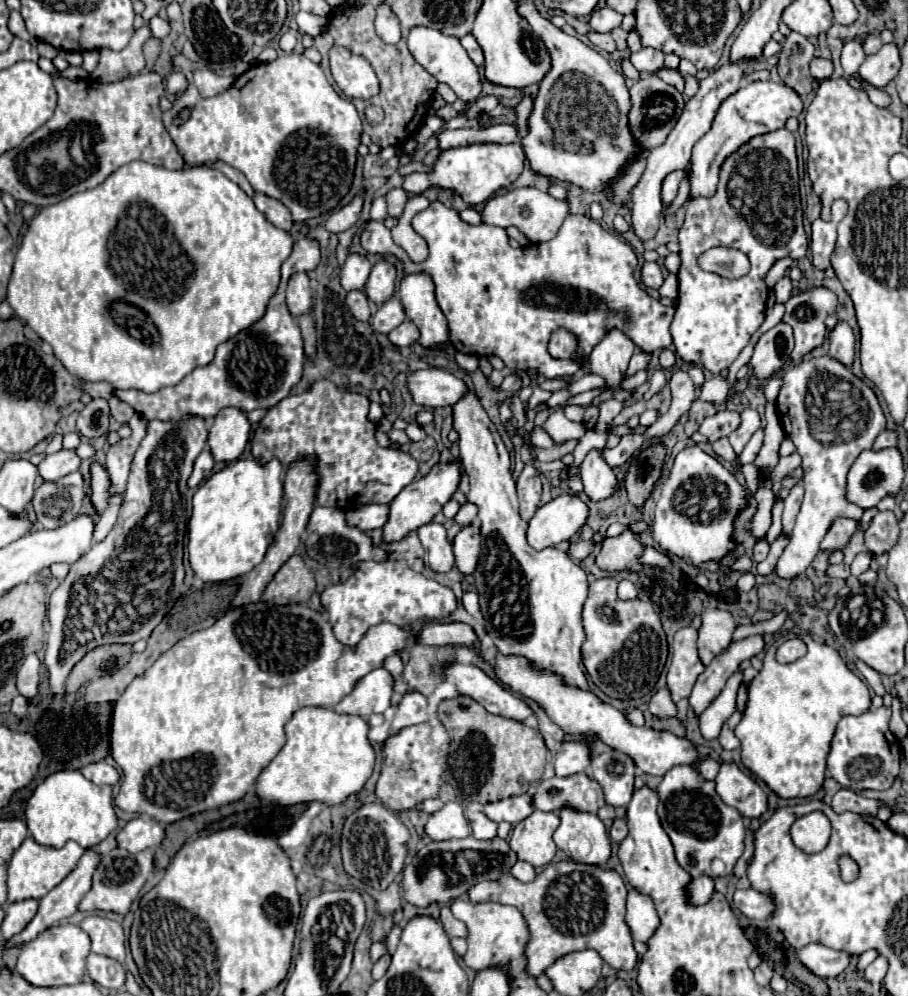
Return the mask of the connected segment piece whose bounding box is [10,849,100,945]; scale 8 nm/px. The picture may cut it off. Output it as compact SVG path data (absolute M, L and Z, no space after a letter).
M86 849L84 855L80 857L80 863L74 867L74 871L70 871L68 877L66 877L62 883L58 883L44 899L40 899L40 907L38 907L36 917L28 923L28 927L26 927L22 933L14 935L10 943L12 943L12 945L28 943L28 941L32 941L36 935L40 935L42 931L46 931L48 927L52 927L52 925L56 925L56 923L68 919L70 915L74 915L74 913L78 911L78 903L82 901L82 897L84 897L84 895L90 891L90 887L92 887L92 875L94 875L98 863L100 863L100 853L96 853L94 849Z

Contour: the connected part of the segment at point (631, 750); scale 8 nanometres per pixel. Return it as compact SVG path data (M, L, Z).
M500 655L496 657L496 675L498 679L514 689L516 693L534 699L540 703L540 707L550 715L554 723L558 723L564 733L588 733L596 735L600 741L610 745L616 751L622 751L632 757L636 767L640 767L644 773L650 775L664 775L676 765L690 765L698 761L698 753L694 745L684 739L676 737L668 731L654 731L648 727L634 727L626 721L624 713L614 709L612 705L604 703L600 697L596 697L590 691L582 691L578 687L570 687L562 681L562 677L552 675L550 671L540 671L534 665L530 665L524 657L516 655Z

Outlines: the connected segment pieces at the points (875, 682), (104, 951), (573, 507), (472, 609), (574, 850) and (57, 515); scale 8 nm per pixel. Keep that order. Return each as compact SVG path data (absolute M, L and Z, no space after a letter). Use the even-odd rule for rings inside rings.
M854 661L856 663L856 669L864 675L864 679L870 683L870 687L876 691L876 695L884 695L886 693L886 689L882 687L882 683L880 683L880 675L872 669L872 667L868 667L864 661Z
M86 917L80 927L90 935L92 941L92 953L112 957L120 963L124 963L126 957L126 947L124 947L124 931L122 925L106 919L106 917Z
M560 495L550 503L538 507L530 519L528 543L542 551L560 541L572 539L588 519L588 505L578 495Z
M476 591L464 593L462 603L464 603L464 609L466 609L470 615L478 615L478 613L480 613L480 607L478 607L478 593L476 593Z
M574 809L560 811L560 827L554 833L554 843L568 859L584 865L604 867L612 847L604 823L594 813L578 813Z
M80 471L62 477L62 485L44 481L32 499L38 523L44 529L56 529L68 523L78 515L84 497L84 479Z

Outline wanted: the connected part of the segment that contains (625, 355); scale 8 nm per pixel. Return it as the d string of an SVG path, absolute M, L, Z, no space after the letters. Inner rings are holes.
M618 329L610 331L590 355L592 373L600 375L608 387L618 387L626 377L630 357L634 355L634 343Z

